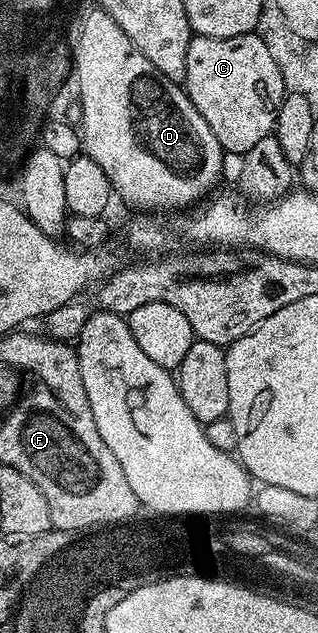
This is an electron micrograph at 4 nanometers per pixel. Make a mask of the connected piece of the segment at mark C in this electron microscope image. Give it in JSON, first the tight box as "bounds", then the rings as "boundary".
{"bounds":[184,32,287,156],"boundary":[[[255,32],[224,39],[191,37],[184,89],[223,151],[235,156],[246,154],[259,140],[271,137],[278,109],[287,96],[280,68]]]}

